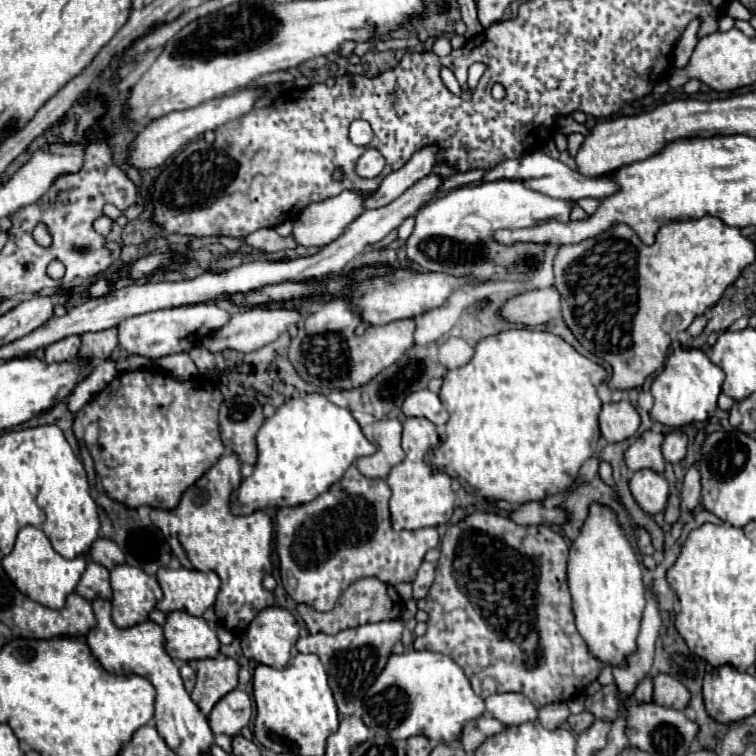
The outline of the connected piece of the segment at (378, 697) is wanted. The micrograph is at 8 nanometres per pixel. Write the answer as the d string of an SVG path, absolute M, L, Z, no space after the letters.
M411 651L411 653L403 653L403 655L391 655L387 667L385 667L383 673L377 677L377 681L371 685L371 689L367 691L367 695L365 695L365 699L363 699L363 723L365 723L371 731L375 731L375 733L377 733L377 729L385 731L391 739L409 739L409 737L413 737L413 735L427 735L431 741L439 741L439 743L441 743L441 741L447 741L447 743L459 741L465 723L479 719L483 713L485 713L485 703L483 703L483 699L481 699L479 695L475 695L475 691L471 689L471 683L469 683L469 679L467 679L467 675L463 673L463 669L461 669L451 657L447 657L447 655L443 655L443 653L433 653L433 651Z

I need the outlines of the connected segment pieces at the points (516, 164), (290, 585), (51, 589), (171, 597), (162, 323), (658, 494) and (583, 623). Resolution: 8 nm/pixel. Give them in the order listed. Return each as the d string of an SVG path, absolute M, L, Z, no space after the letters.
M533 151L533 153L525 153L519 159L509 159L503 161L499 165L495 165L493 169L489 169L483 177L483 181L499 181L499 179L513 179L513 181L521 181L523 185L527 185L529 189L543 193L547 197L553 199L567 199L567 201L577 201L583 197L593 197L593 199L603 199L607 195L613 195L617 191L615 181L609 175L603 177L583 177L581 173L569 169L567 165L563 165L559 159L551 159L549 155L545 155L543 151Z
M351 465L341 481L331 485L331 489L319 495L315 501L297 507L283 507L277 511L277 551L281 561L281 581L285 591L297 603L305 603L317 611L331 611L339 595L351 583L363 577L377 577L389 585L415 579L427 549L439 545L439 533L435 527L423 527L417 531L395 531L387 505L389 497L391 491L385 479L369 479L361 475L355 465Z
M23 527L17 535L17 543L9 555L1 559L1 565L9 579L15 583L15 587L31 597L33 601L51 607L51 609L61 609L65 605L65 599L73 589L77 587L83 571L85 571L85 559L75 557L75 559L65 559L61 557L45 537L45 533L39 527Z
M161 567L157 581L163 589L163 599L157 603L157 609L163 613L179 609L201 617L215 603L219 591L219 577L213 571Z
M205 303L135 315L119 323L119 345L125 347L129 355L141 355L149 359L181 353L181 351L187 351L189 345L199 345L197 341L207 337L207 333L221 329L229 321L229 317L231 315L219 309L217 305L205 305Z
M651 469L635 471L629 487L639 507L649 515L655 515L665 509L669 497L669 483L661 473L655 473Z
M591 505L585 525L571 545L567 579L575 625L587 643L589 653L603 661L603 665L627 665L627 657L637 645L635 639L645 609L645 585L633 547L619 529L617 517L609 507Z

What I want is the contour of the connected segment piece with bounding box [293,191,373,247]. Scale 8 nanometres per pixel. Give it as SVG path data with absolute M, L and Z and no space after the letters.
M343 191L337 197L329 197L327 201L319 201L319 203L311 203L309 207L305 207L301 211L301 215L297 217L295 225L293 225L293 235L297 239L299 245L303 247L321 247L321 245L329 245L331 241L335 241L337 237L341 237L347 229L347 225L351 225L351 221L355 221L363 211L365 211L365 199L371 197L373 193L355 193L355 191Z

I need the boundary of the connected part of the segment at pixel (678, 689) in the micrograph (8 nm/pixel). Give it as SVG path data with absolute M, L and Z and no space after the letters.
M663 673L657 675L653 679L653 685L655 685L655 693L653 693L655 705L671 707L677 711L683 711L689 705L689 699L691 699L689 689L681 681L673 679L671 675L663 675Z

